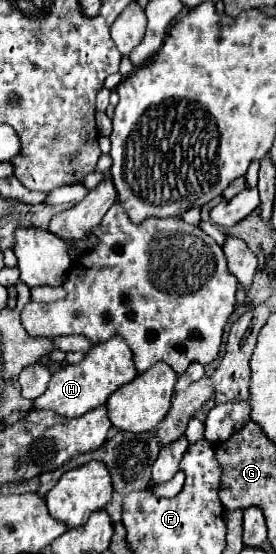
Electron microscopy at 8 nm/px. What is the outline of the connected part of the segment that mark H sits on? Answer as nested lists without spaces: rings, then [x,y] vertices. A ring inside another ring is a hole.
[[[113,336],[113,340],[99,342],[97,348],[93,348],[93,352],[87,352],[79,364],[71,364],[55,372],[49,380],[47,390],[33,400],[33,408],[51,410],[65,418],[79,418],[85,412],[107,404],[109,396],[119,386],[129,384],[135,376],[137,376],[137,370],[125,340],[121,340],[119,336]]]

